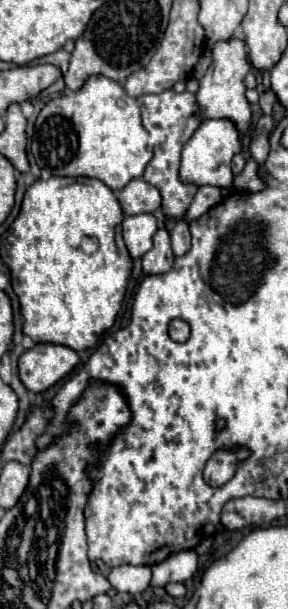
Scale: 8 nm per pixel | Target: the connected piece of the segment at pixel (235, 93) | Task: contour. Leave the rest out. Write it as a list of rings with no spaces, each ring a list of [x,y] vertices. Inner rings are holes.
[[[231,37],[227,41],[217,41],[211,47],[213,63],[209,65],[207,73],[201,79],[201,87],[197,91],[197,103],[201,107],[201,115],[205,119],[209,117],[229,117],[241,133],[247,131],[251,121],[251,105],[245,97],[245,75],[249,73],[251,65],[245,51],[245,41],[241,37]]]

